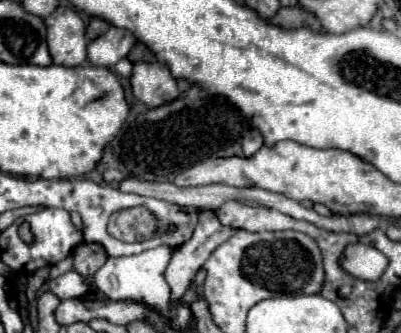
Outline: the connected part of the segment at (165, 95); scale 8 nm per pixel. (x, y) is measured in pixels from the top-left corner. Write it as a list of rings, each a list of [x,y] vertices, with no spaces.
[[[145,60],[135,62],[129,82],[131,82],[133,96],[139,98],[149,108],[171,102],[179,94],[175,78],[171,76],[167,64],[163,62],[155,62],[155,64]]]

